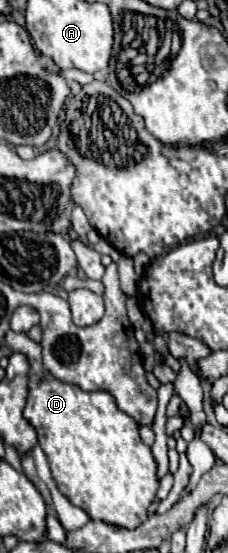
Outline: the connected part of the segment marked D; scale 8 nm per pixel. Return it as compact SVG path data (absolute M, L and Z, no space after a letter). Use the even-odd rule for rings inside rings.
M44 379L36 389L30 389L24 407L24 417L34 425L38 443L48 455L52 477L62 495L66 495L76 507L84 509L90 519L106 521L124 529L142 525L148 517L148 507L156 499L160 487L156 475L156 461L148 445L138 435L138 423L118 409L114 397L106 391L82 391L76 385L62 383L58 379Z

